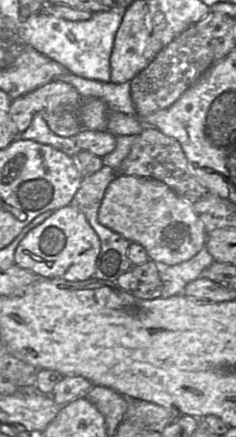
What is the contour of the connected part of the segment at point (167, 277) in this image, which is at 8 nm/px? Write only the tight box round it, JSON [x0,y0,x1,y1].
[160,246,214,298]

